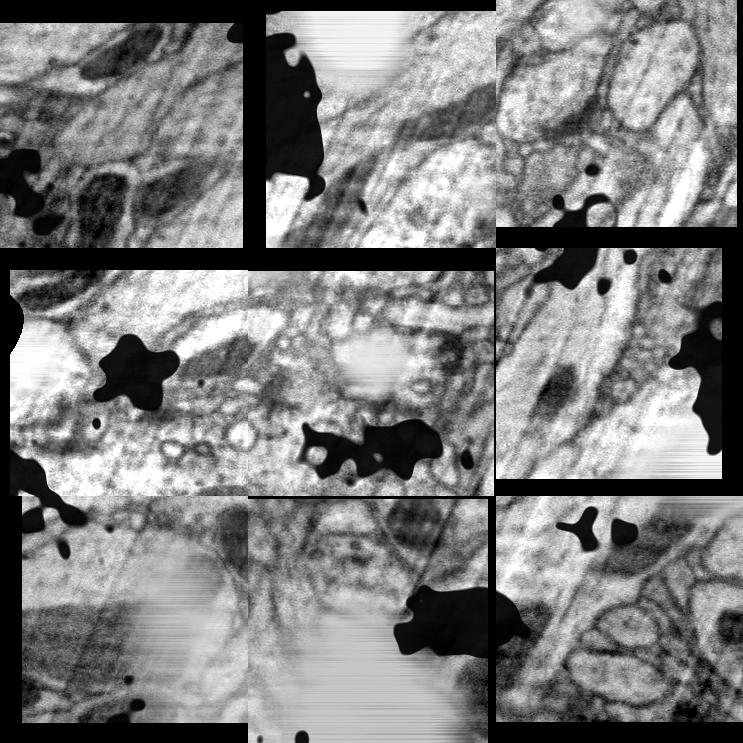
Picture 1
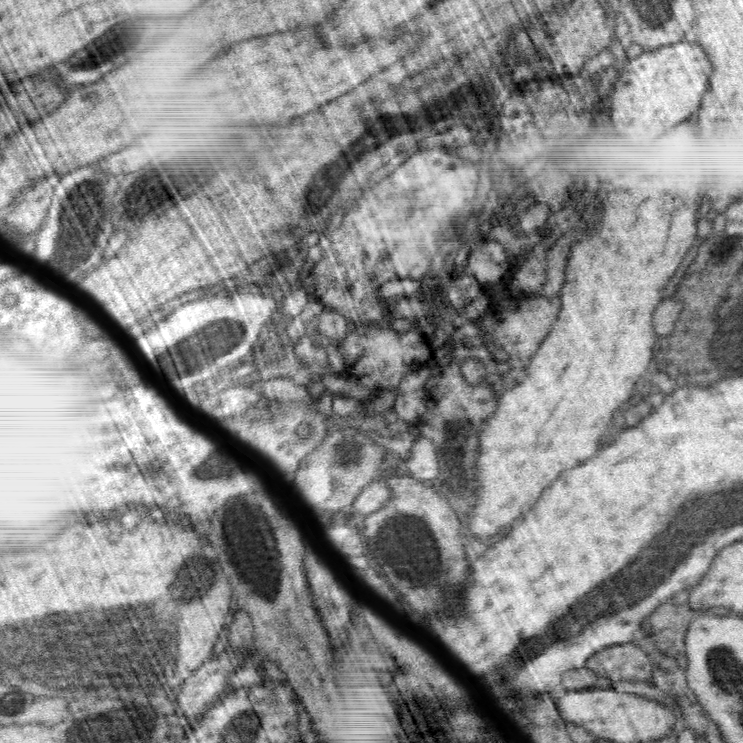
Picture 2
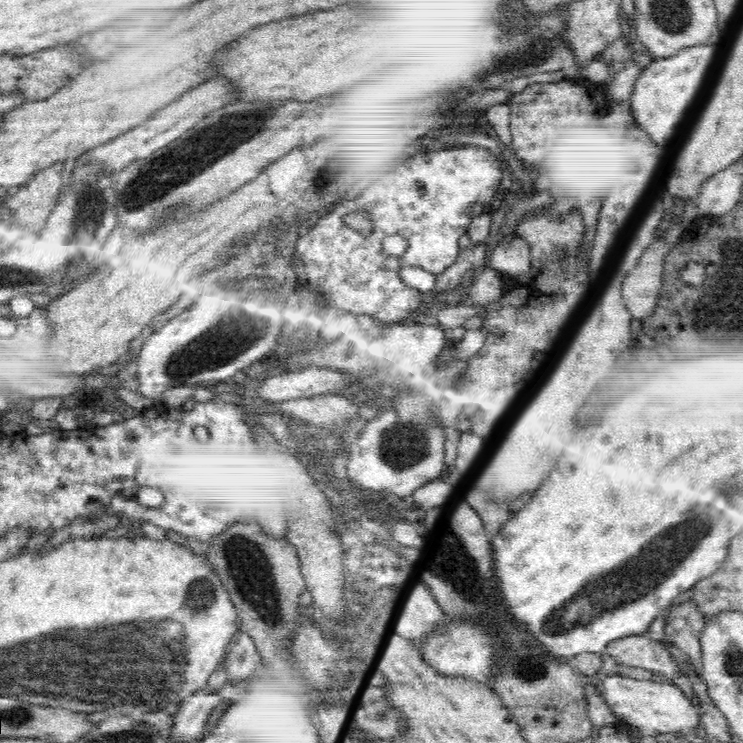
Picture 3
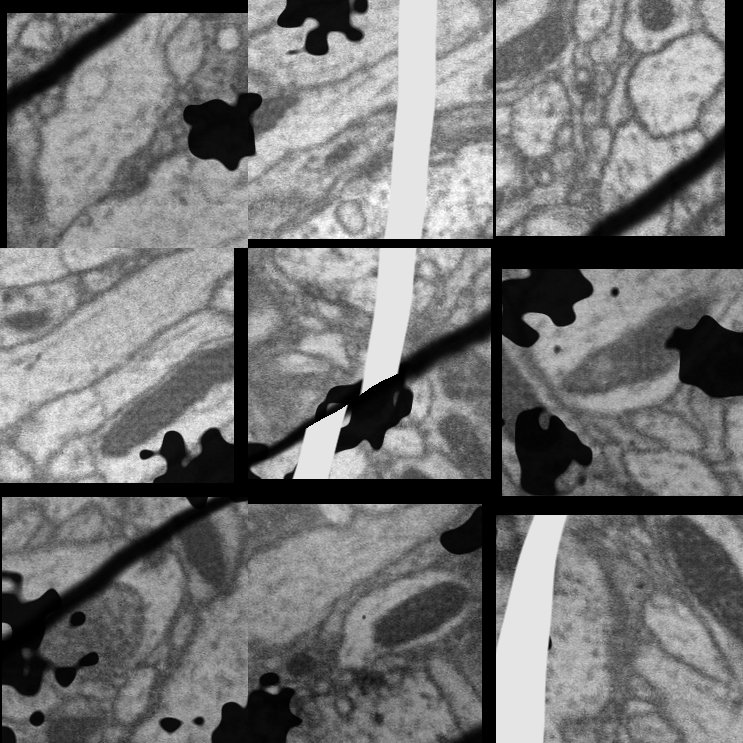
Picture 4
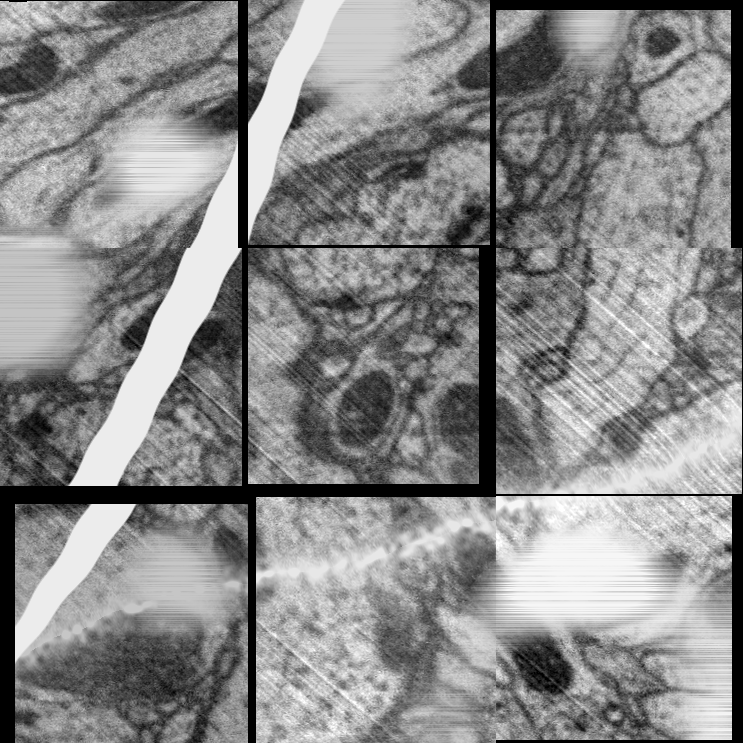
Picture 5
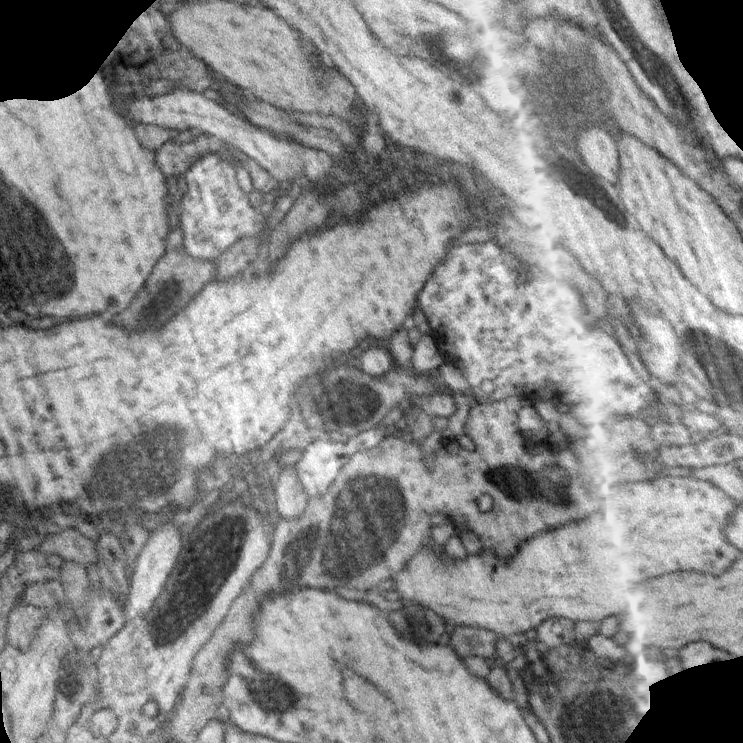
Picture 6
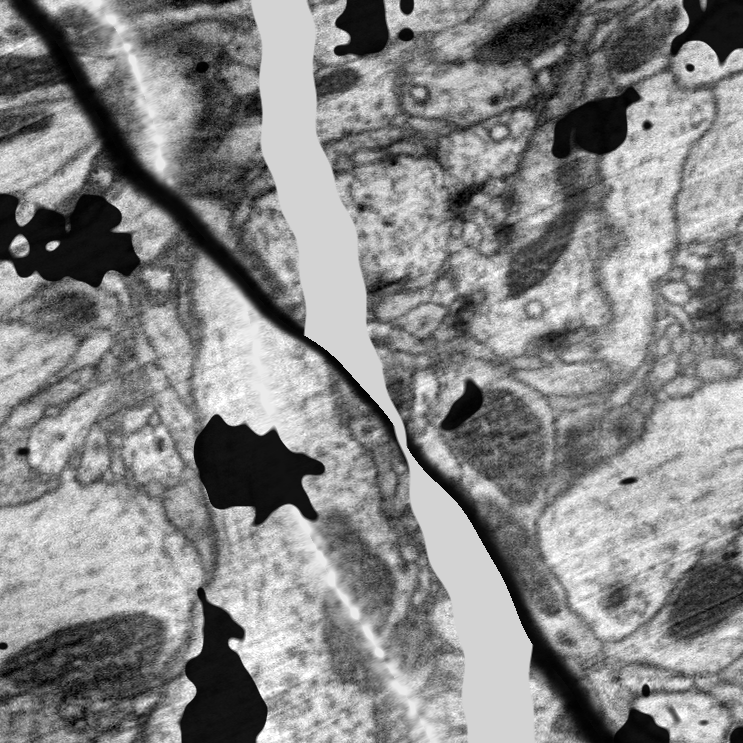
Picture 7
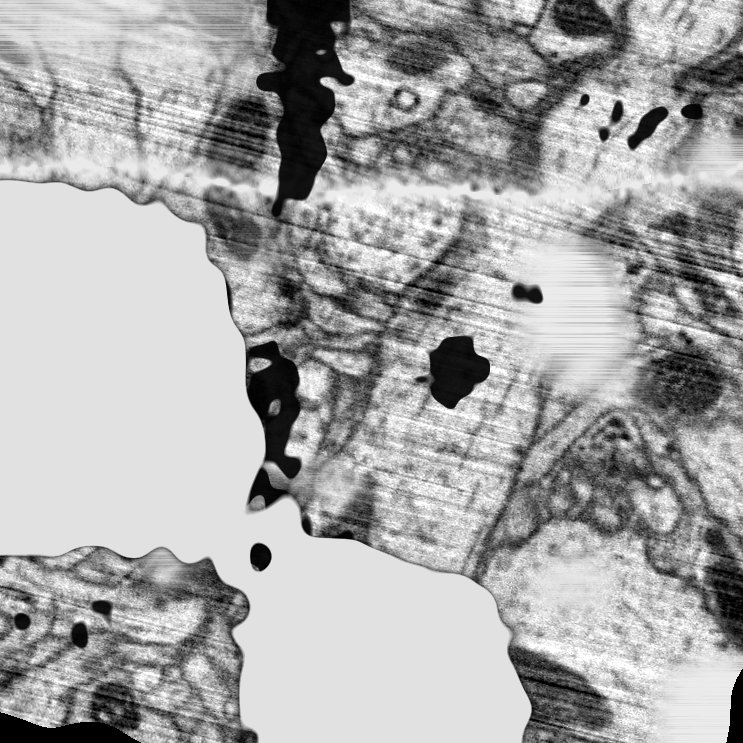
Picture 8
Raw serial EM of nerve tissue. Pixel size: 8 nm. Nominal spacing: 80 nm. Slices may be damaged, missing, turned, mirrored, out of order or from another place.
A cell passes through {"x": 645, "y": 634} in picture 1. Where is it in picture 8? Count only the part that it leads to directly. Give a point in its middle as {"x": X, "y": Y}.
{"x": 10, "y": 605}

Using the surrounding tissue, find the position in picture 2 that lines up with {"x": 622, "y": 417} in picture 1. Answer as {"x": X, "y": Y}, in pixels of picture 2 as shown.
{"x": 634, "y": 444}

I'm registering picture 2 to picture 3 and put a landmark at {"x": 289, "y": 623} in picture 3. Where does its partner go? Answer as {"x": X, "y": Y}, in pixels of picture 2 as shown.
{"x": 285, "y": 592}

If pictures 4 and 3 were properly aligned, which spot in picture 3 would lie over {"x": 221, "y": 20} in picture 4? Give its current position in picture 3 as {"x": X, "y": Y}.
{"x": 683, "y": 256}

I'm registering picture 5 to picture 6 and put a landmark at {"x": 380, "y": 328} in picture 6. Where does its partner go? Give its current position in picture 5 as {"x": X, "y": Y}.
{"x": 320, "y": 347}

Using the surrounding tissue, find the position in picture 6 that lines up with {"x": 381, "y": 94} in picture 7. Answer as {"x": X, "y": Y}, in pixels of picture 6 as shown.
{"x": 621, "y": 261}

